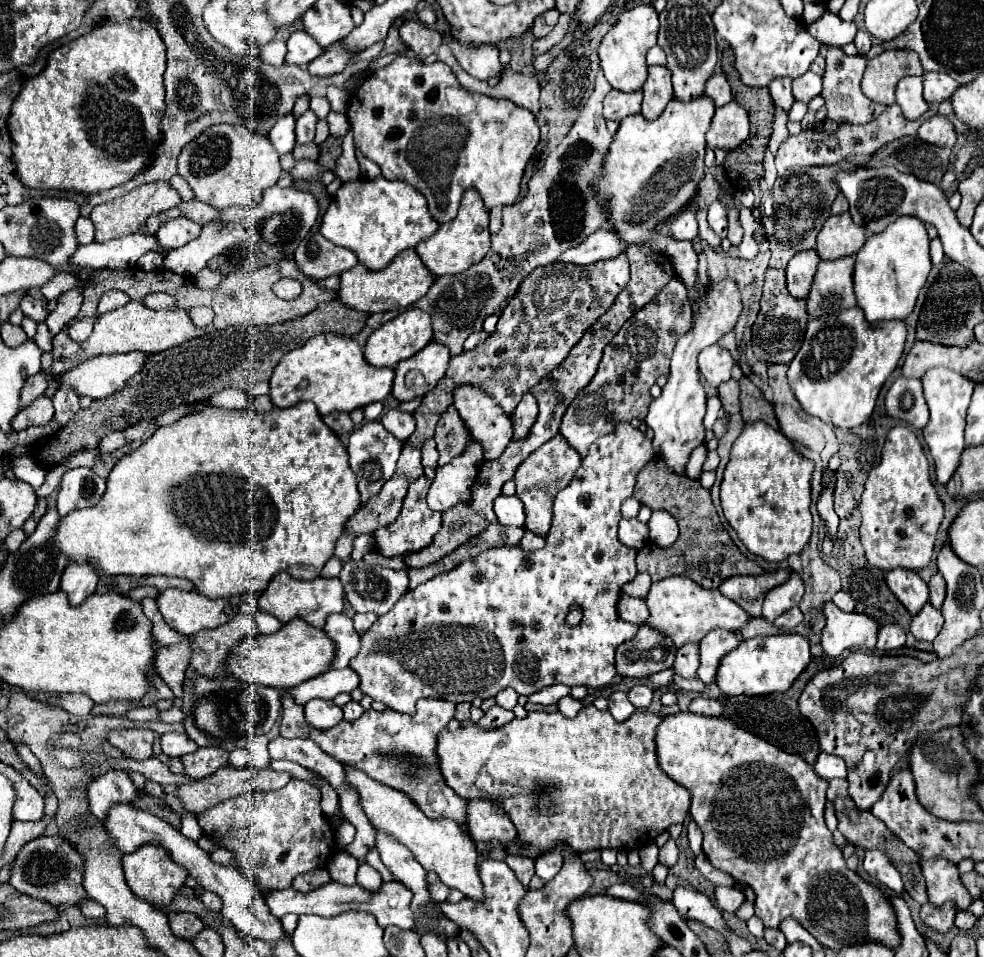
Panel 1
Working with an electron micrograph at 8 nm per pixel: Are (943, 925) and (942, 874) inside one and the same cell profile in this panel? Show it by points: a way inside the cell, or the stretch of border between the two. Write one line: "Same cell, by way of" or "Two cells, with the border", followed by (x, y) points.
Two cells, with the border (929, 901), (932, 904), (942, 905), (945, 901), (955, 900), (957, 904), (957, 911)

